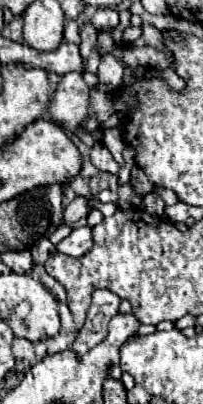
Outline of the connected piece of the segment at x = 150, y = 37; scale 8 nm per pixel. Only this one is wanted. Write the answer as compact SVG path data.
M143 25L143 35L133 45L153 45L155 49L161 49L161 31L151 25Z

